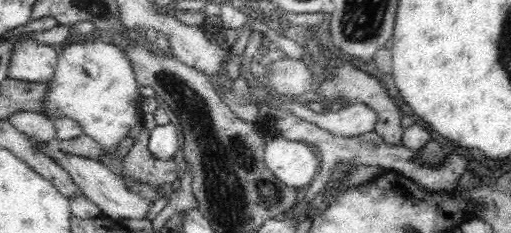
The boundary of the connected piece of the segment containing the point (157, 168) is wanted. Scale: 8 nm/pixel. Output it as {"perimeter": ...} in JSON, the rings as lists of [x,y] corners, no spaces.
{"perimeter":[[[143,119],[136,127],[132,127],[128,133],[135,142],[130,148],[130,152],[122,159],[121,174],[130,177],[132,180],[138,180],[142,184],[150,184],[160,188],[165,183],[177,183],[178,167],[172,160],[161,161],[154,158],[149,150],[148,131],[143,123]]]}

